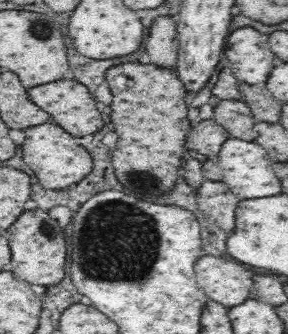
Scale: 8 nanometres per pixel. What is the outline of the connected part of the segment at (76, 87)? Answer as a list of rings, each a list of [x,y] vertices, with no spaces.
[[[76,79],[74,81],[54,81],[50,85],[38,85],[38,87],[32,87],[28,93],[30,93],[30,99],[40,109],[50,113],[52,119],[77,140],[84,137],[84,135],[100,131],[102,125],[104,125],[102,115],[96,107],[96,101],[90,97],[90,91],[82,83],[78,83]]]

